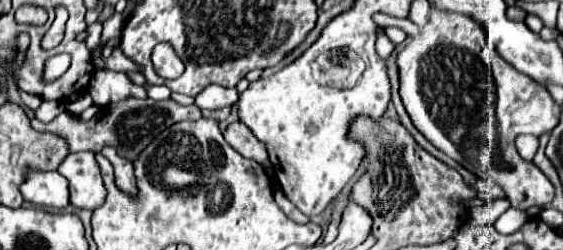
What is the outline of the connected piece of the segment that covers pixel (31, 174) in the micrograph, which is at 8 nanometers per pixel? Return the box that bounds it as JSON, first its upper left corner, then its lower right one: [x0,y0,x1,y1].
[20,168,70,208]

